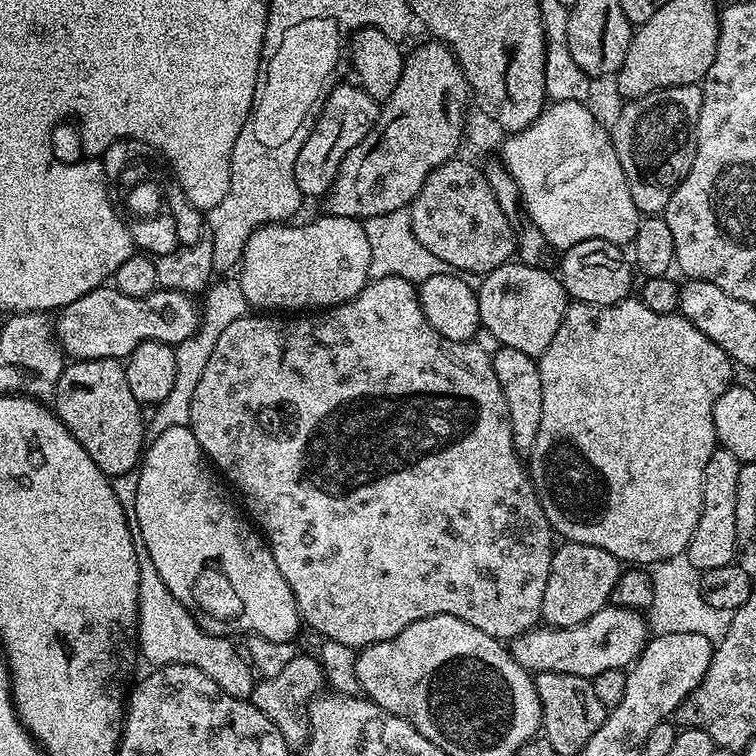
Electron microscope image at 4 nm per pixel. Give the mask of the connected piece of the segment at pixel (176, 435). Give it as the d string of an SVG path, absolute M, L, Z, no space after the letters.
M182 425L173 426L162 433L153 435L150 443L142 453L142 459L138 465L138 473L136 518L138 530L141 531L141 536L143 541L146 542L146 550L149 551L150 559L154 562L154 567L162 576L162 580L170 590L170 594L174 594L174 598L178 598L178 602L182 602L189 610L201 608L206 615L213 616L216 620L221 620L224 623L225 629L223 628L223 631L225 633L242 632L241 634L261 635L262 638L273 639L274 642L280 643L295 641L297 633L302 628L302 617L296 605L294 594L290 590L286 578L282 578L282 570L278 570L278 562L274 562L274 554L268 546L268 541L257 531L253 521L239 507L236 509L232 505L233 497L231 495L228 497L224 493L225 485L222 483L221 477L214 471L208 457L205 456L202 446L198 446L198 438L194 438L191 427Z

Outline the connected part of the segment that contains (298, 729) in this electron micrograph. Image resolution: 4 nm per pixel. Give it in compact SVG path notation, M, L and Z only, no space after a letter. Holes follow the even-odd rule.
M296 654L292 661L279 671L276 677L261 679L252 689L251 701L255 708L262 710L278 726L288 747L299 750L308 740L308 705L321 695L325 687L324 672L316 656ZM321 687L321 688L320 688Z

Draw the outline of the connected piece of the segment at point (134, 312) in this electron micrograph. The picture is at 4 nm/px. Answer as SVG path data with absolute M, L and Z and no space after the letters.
M101 286L59 309L54 340L65 357L77 360L123 361L142 342L157 340L178 345L190 339L201 324L201 309L186 292L157 290L142 298L126 298L115 286Z

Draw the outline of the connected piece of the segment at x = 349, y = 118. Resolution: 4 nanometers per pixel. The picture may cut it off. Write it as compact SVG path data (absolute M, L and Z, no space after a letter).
M340 84L333 92L331 89L325 95L316 117L316 125L310 130L306 142L302 142L298 158L294 158L294 178L301 197L327 196L338 174L338 166L342 166L346 154L350 154L350 150L354 150L354 146L358 146L358 142L362 142L362 138L366 138L366 134L370 134L376 125L377 101L372 100L363 88L352 84Z

